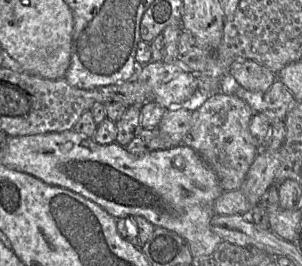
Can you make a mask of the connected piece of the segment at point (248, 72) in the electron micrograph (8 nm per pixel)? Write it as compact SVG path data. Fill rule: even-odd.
M253 60L233 63L229 74L240 87L252 93L265 93L277 79L277 74Z

